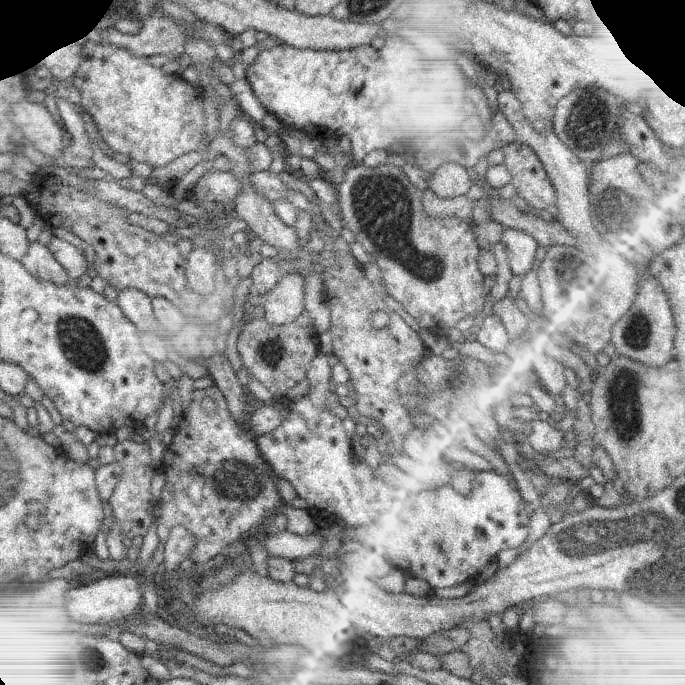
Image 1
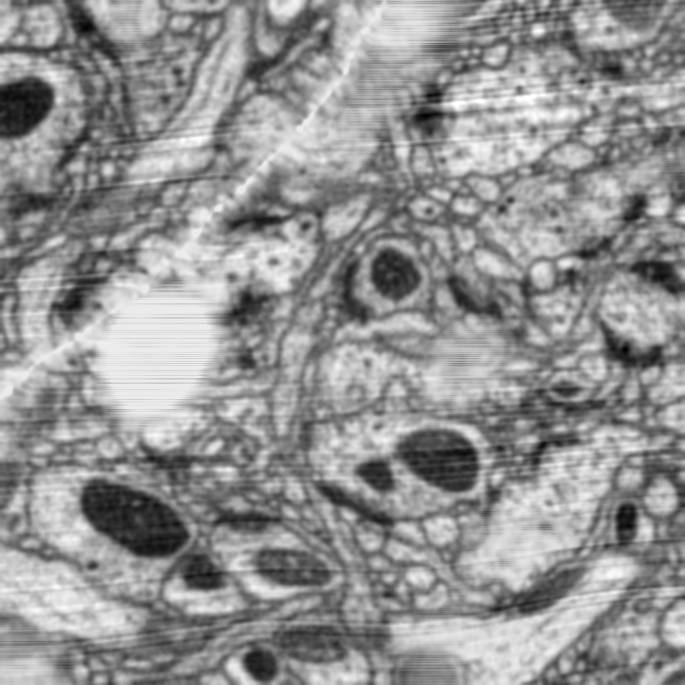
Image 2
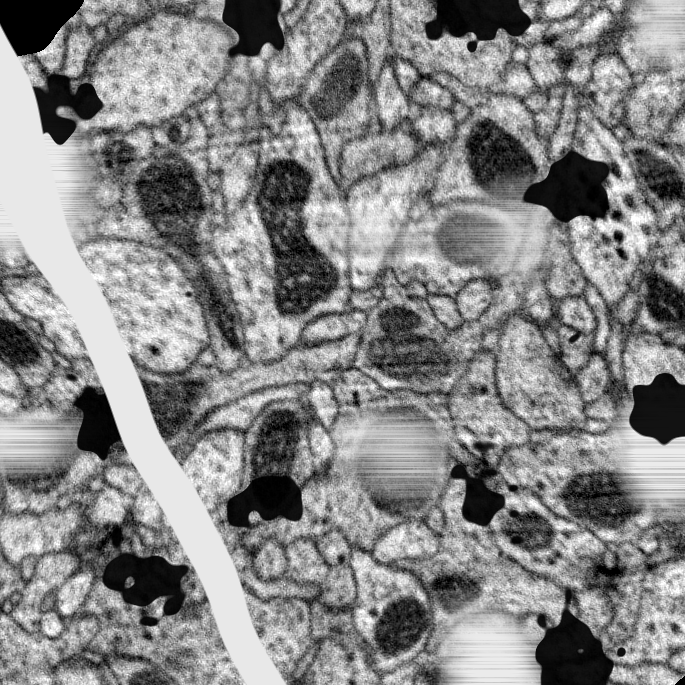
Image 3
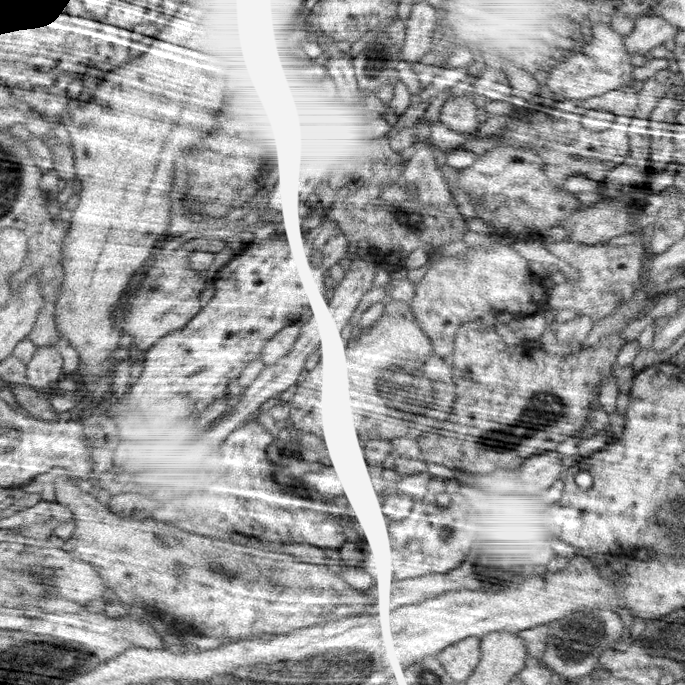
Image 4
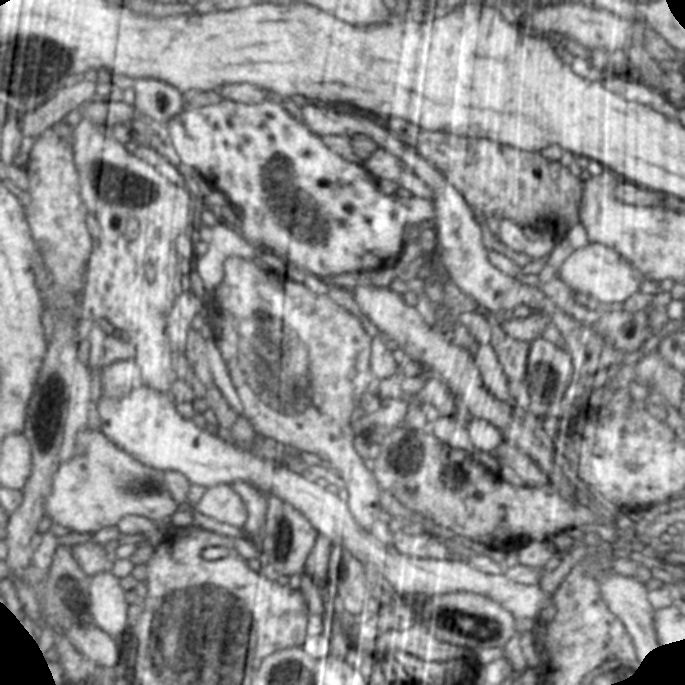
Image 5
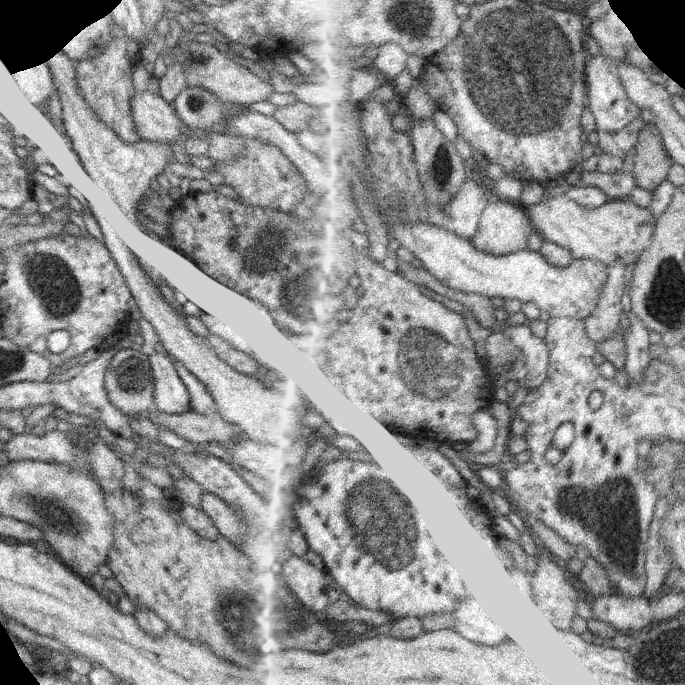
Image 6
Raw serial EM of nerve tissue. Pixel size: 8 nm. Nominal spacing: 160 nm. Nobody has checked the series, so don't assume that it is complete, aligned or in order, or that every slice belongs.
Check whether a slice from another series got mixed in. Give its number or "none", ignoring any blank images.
3

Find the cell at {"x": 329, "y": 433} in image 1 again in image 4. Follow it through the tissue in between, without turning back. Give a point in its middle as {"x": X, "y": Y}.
{"x": 265, "y": 291}

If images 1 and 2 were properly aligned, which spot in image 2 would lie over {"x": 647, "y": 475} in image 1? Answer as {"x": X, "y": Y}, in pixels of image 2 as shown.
{"x": 61, "y": 498}

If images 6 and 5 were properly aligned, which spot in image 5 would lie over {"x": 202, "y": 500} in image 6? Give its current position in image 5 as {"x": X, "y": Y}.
{"x": 498, "y": 259}

